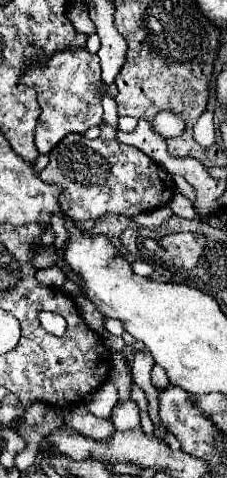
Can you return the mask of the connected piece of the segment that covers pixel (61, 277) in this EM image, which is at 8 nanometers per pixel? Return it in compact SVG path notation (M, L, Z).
M51 266L51 268L43 268L43 270L39 270L37 280L39 280L39 282L43 282L45 286L51 286L51 288L61 288L61 286L65 284L67 276L63 274L63 270L61 270L61 268Z

